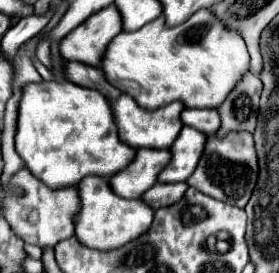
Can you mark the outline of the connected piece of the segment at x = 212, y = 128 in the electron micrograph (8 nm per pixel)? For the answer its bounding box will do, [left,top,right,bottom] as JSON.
[181,109,219,135]

